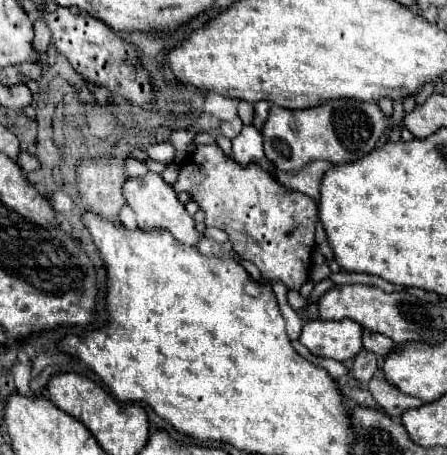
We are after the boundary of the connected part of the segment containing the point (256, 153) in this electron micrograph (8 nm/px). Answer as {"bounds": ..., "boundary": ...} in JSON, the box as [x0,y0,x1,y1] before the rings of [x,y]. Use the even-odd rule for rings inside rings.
{"bounds":[232,125,275,173],"boundary":[[[244,125],[240,135],[232,139],[232,157],[238,163],[242,163],[242,165],[257,163],[270,173],[275,171],[274,166],[268,161],[264,151],[262,151],[262,135],[252,125]]]}

